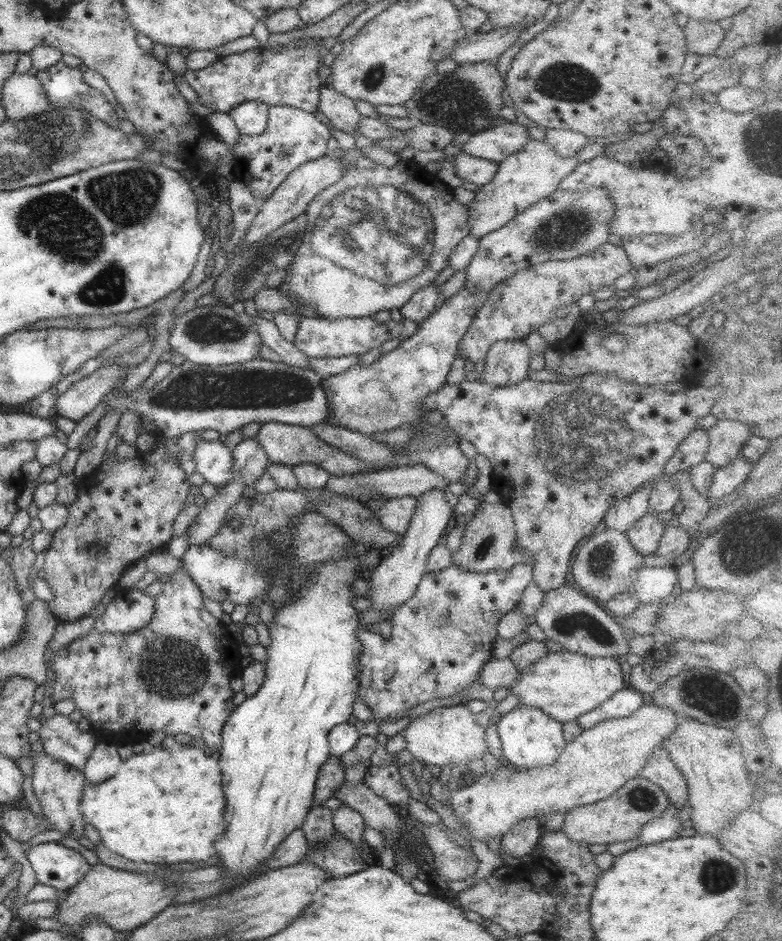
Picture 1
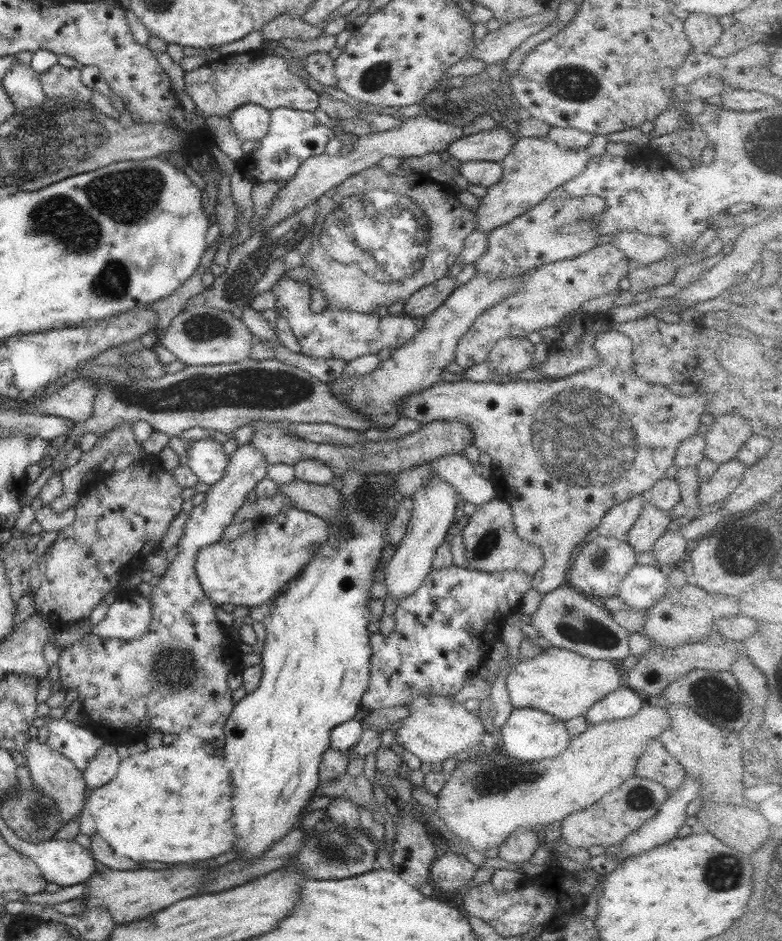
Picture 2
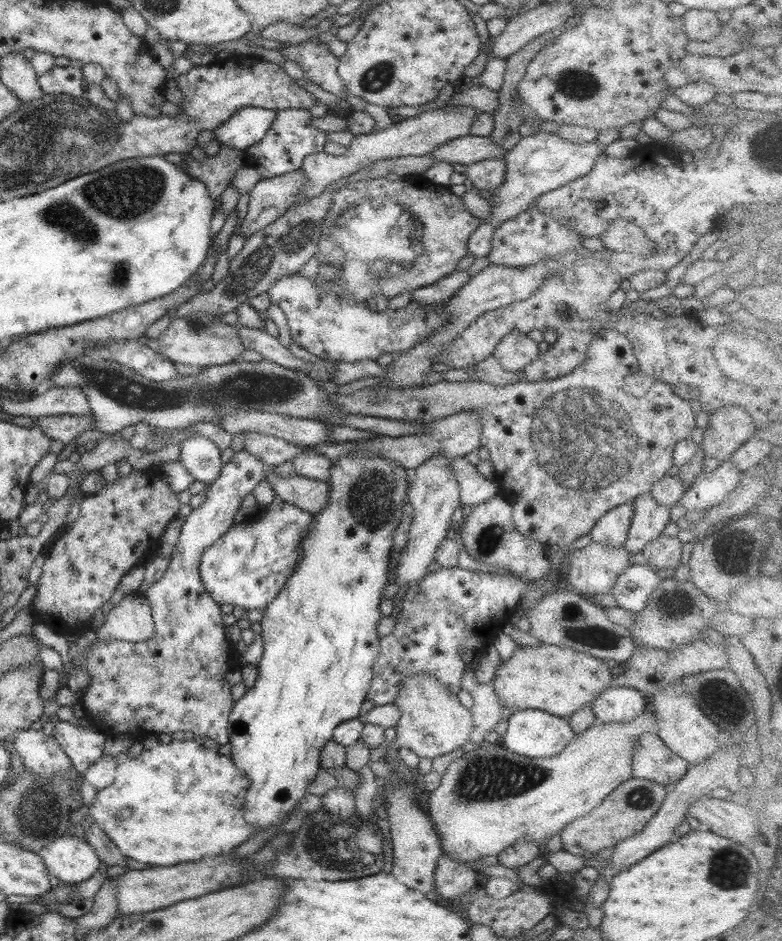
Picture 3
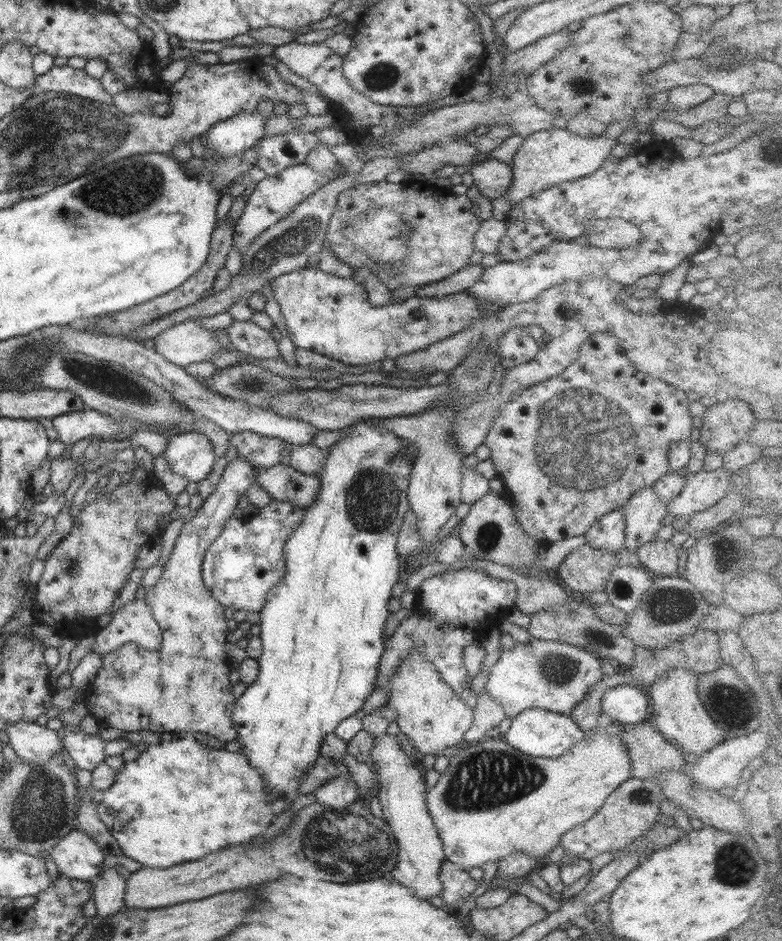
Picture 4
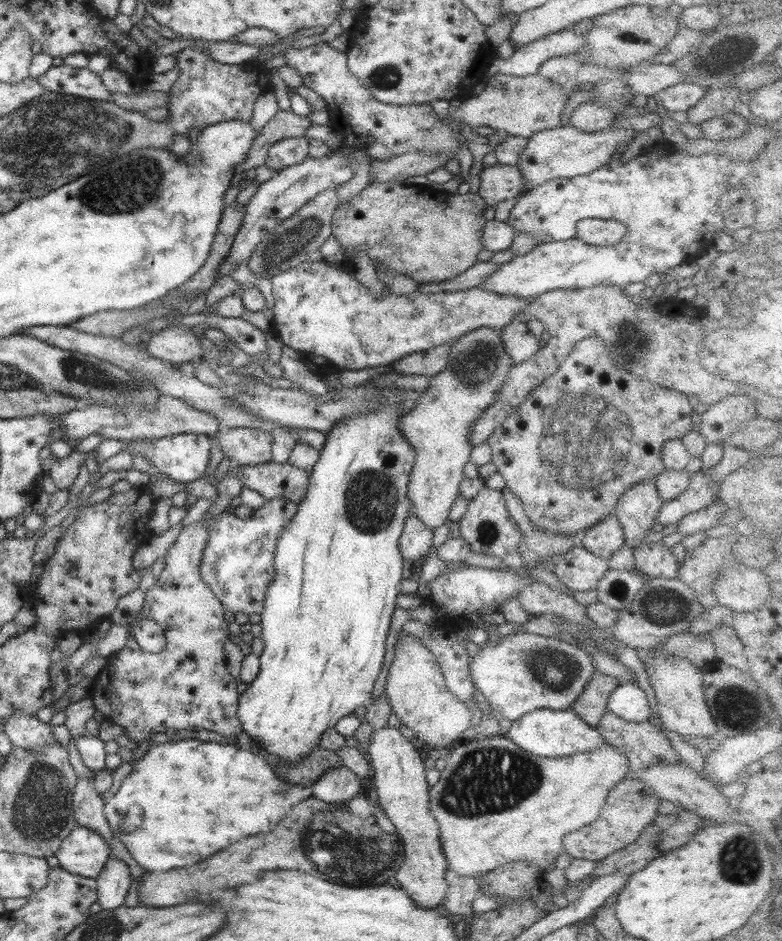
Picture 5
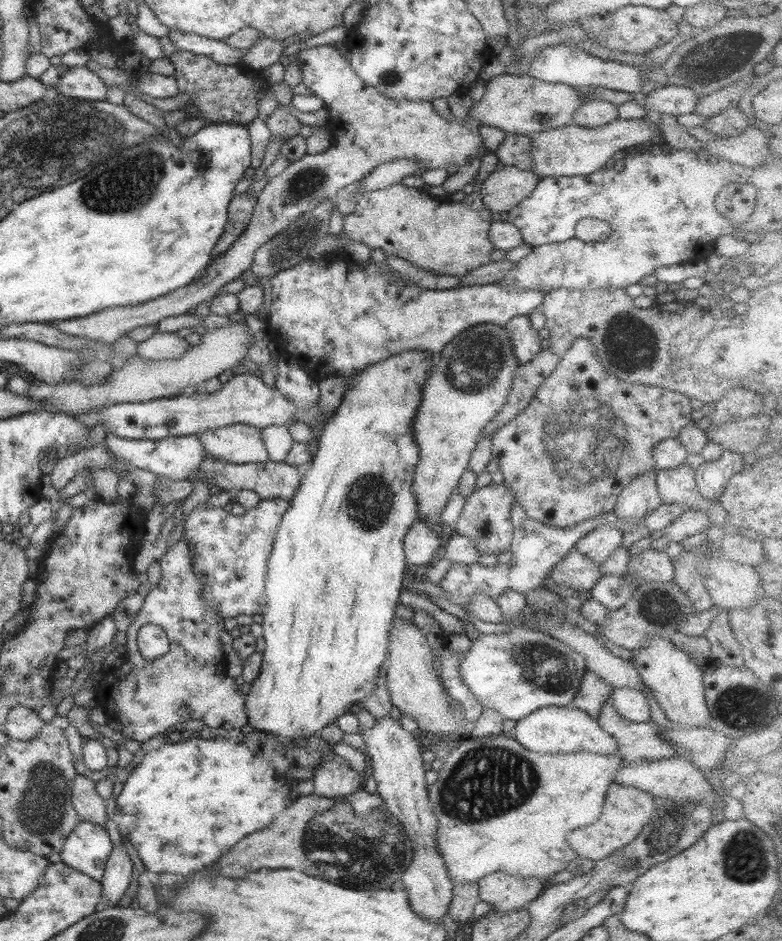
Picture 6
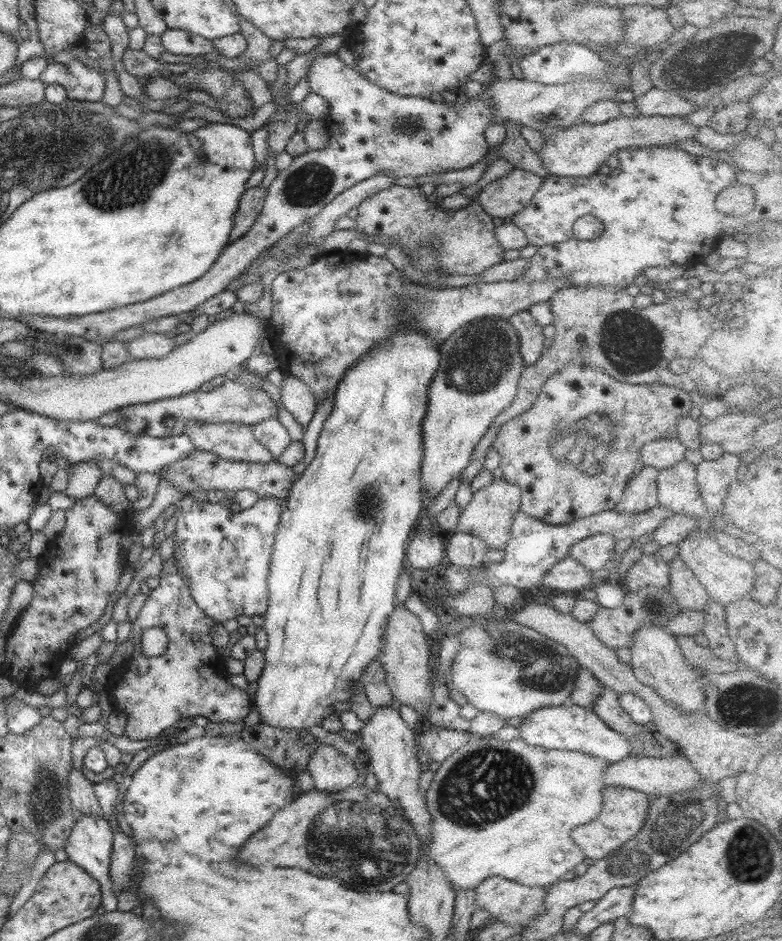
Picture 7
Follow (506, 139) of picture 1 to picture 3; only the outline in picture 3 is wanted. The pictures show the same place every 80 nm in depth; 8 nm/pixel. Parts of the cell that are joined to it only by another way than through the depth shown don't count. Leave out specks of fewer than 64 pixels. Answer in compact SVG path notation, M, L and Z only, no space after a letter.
M466 135L449 140L431 152L433 162L448 164L472 164L486 159L500 159L504 156L500 143L492 143L490 136Z

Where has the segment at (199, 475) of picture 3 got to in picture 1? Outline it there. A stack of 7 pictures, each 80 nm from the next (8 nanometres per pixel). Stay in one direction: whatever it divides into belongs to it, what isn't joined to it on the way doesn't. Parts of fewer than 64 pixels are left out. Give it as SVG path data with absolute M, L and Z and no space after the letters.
M221 438L198 442L194 450L194 462L195 472L201 474L208 484L220 487L236 480L232 451L228 451Z

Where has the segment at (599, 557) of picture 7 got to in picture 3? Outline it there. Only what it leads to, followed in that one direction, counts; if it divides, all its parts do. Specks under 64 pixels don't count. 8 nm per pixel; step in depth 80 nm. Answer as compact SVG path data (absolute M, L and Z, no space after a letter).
M631 503L609 510L592 528L590 532L592 542L608 547L623 546L634 518L633 514Z

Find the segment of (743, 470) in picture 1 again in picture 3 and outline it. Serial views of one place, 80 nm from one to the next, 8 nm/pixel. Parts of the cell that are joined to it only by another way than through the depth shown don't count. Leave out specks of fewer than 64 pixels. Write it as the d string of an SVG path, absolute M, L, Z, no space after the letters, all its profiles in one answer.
M724 461L712 472L700 472L679 500L686 510L709 510L720 504L741 481L742 472Z

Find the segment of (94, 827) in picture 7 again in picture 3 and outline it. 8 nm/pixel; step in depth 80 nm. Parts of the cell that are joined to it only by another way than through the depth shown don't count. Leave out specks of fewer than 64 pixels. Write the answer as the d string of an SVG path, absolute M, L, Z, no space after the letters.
M74 834L57 838L36 854L44 860L48 874L70 885L92 878L101 863L94 847L86 839Z

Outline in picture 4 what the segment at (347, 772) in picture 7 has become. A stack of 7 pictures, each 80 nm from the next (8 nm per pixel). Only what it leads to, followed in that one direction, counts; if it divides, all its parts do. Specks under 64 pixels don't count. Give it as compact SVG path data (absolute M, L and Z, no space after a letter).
M338 777L316 787L312 793L316 796L316 802L332 807L334 810L343 811L352 802L358 800L358 787L352 779Z

